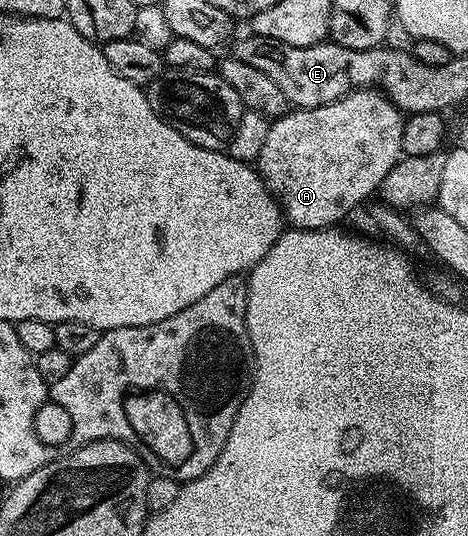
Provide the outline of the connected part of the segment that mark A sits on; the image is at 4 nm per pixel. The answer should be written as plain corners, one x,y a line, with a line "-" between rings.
363,87
329,105
291,109
274,120
261,148
257,170
283,210
284,220
300,231
321,231
339,225
354,207
362,208
378,192
389,169
404,158
401,149
404,118
404,112
382,90

